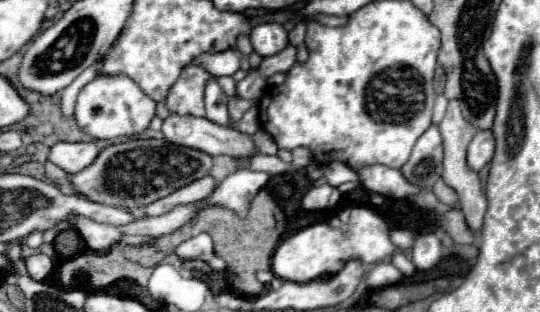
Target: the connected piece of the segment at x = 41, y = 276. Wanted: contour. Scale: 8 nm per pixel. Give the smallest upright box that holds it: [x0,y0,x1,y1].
[23,254,53,282]

